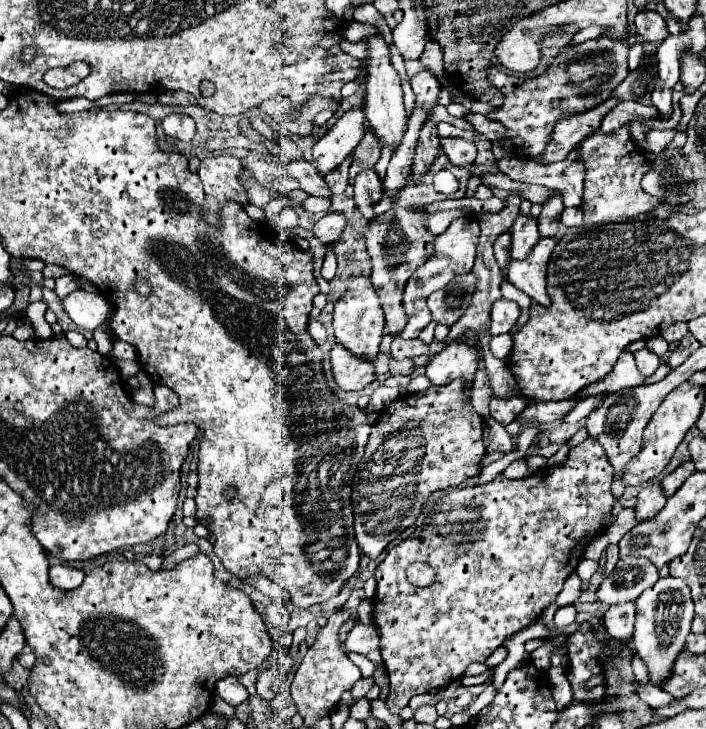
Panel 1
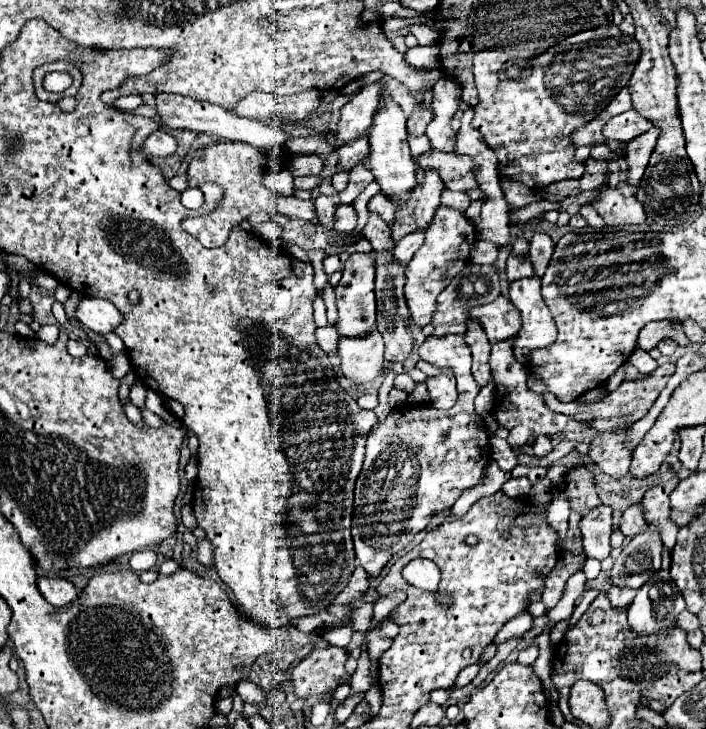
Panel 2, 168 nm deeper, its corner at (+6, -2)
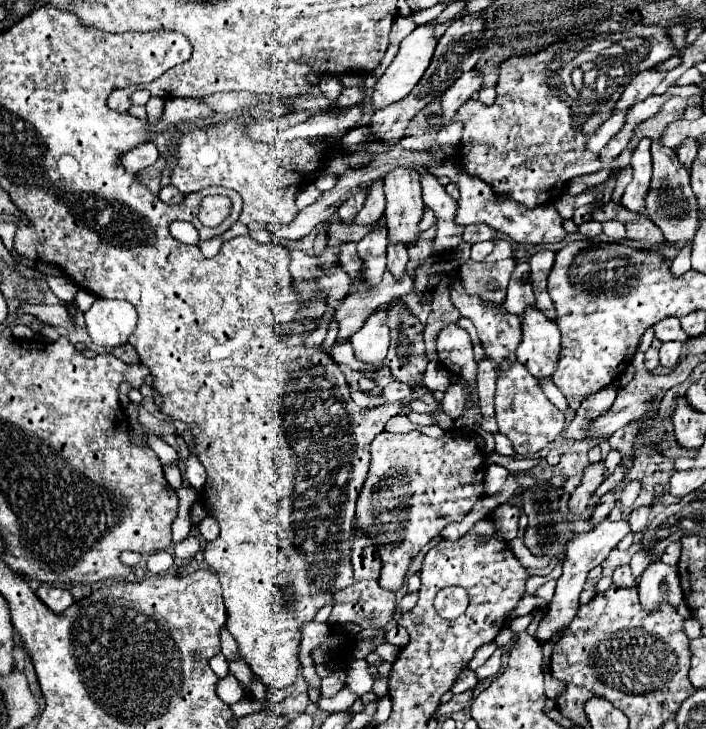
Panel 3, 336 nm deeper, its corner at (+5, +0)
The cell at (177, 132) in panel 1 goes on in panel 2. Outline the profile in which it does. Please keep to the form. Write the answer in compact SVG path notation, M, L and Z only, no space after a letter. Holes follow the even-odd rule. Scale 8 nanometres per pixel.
M158 128L142 146L142 152L146 154L146 158L154 158L154 156L170 156L174 154L178 148L178 140L164 128Z

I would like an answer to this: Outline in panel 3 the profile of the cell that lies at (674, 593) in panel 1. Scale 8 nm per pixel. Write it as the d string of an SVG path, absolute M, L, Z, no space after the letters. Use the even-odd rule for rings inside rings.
M663 562L651 564L639 580L639 600L647 610L653 610L663 602L679 606L683 602L683 592L677 570Z

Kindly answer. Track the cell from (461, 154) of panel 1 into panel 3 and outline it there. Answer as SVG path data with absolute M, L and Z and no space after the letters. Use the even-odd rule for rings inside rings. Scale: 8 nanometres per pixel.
M479 70L465 72L443 96L441 96L441 114L443 118L453 118L455 108L459 108L465 100L477 94L483 86L483 76Z

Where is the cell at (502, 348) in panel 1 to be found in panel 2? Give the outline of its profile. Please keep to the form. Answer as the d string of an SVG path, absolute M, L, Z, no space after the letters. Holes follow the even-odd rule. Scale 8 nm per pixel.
M496 342L492 346L492 352L490 352L490 368L494 372L494 382L496 382L496 402L494 402L494 412L496 412L496 420L500 426L506 426L510 436L508 436L508 444L512 448L516 446L522 446L528 442L528 438L534 434L534 436L540 436L540 434L556 434L556 432L562 432L568 418L564 414L554 414L550 412L540 394L534 394L532 390L528 390L526 386L526 378L528 378L528 372L526 372L526 366L520 364L514 354L512 354L512 344L510 342Z

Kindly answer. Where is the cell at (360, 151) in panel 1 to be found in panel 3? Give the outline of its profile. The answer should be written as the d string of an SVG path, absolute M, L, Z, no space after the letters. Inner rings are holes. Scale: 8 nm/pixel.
M359 190L357 194L353 194L347 202L343 202L343 206L339 206L339 218L343 224L351 224L355 220L355 216L359 214L359 210L363 208L365 202L365 192L367 190Z

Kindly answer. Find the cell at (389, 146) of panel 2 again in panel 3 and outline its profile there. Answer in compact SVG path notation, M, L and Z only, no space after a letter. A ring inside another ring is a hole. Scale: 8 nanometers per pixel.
M395 168L385 176L387 230L391 244L411 246L419 240L419 222L423 218L423 200L419 174L411 168Z

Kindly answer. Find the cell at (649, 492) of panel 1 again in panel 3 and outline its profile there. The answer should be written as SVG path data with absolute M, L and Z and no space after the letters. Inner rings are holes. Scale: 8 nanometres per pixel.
M625 518L617 520L617 522L603 520L591 532L587 532L587 534L575 534L569 540L569 544L567 544L567 556L565 556L565 562L563 562L563 574L557 580L557 590L555 590L555 596L553 596L553 600L549 604L549 614L541 620L539 628L535 630L537 642L547 644L555 634L559 634L561 630L565 630L571 624L571 620L575 618L575 614L579 610L579 594L583 590L583 584L587 580L589 570L595 568L595 566L599 566L627 532L629 532L629 526L627 526Z

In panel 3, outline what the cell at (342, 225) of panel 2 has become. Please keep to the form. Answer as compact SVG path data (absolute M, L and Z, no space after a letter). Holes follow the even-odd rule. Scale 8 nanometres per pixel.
M375 182L369 188L369 196L365 200L363 210L357 214L355 224L375 224L379 218L385 214L385 192L383 192L383 182Z

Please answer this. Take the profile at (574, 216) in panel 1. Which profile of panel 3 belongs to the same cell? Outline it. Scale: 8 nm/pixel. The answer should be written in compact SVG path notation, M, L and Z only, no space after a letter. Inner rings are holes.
M589 220L589 222L583 222L583 224L579 226L579 232L581 232L585 238L595 238L595 236L599 236L599 234L603 232L603 226L601 226L601 222L597 222L597 220Z

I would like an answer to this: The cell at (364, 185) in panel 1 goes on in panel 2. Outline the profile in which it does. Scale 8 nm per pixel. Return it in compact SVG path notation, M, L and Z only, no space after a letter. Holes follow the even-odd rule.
M372 212L368 214L368 224L364 226L364 236L376 252L382 252L386 248L394 248L394 242L390 238L390 228L378 214L372 214Z

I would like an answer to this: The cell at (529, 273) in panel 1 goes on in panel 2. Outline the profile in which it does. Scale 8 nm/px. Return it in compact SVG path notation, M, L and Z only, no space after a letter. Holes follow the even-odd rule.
M520 278L510 284L510 300L522 314L522 328L514 342L514 356L518 362L526 362L528 352L544 348L556 340L556 324L544 298L540 294L540 278Z

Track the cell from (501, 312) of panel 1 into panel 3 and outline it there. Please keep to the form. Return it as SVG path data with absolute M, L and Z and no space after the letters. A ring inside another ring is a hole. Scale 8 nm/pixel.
M453 274L453 276L449 278L449 282L451 282L451 302L453 302L453 306L455 306L465 318L469 318L469 320L475 324L477 334L479 334L479 338L481 338L481 344L483 344L483 348L485 348L485 356L495 364L495 368L499 368L505 360L515 362L515 360L517 360L517 358L515 358L515 350L517 350L517 346L519 346L519 342L521 342L521 318L515 316L515 314L509 314L509 312L501 310L499 306L495 306L495 304L491 304L491 302L485 302L485 300L481 300L481 298L477 298L477 296L465 294L465 290L463 290L461 280L459 280L457 274Z

